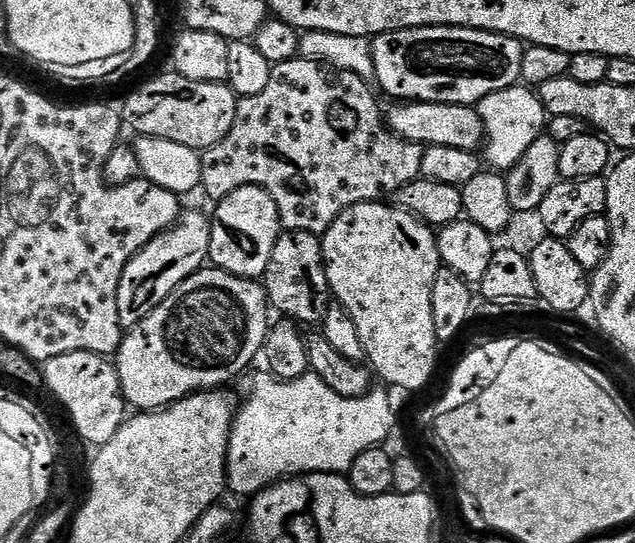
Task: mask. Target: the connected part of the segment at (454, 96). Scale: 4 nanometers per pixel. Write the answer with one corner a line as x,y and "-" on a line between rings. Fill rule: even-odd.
425,25
419,29
401,29
391,33
382,33
380,36
373,38
372,41
372,59
376,67
376,85
379,90
382,88
388,96
398,97
394,99
401,99
406,103
435,101
441,105
468,105
474,107
488,95
492,95
496,91
504,91
508,87
519,84
523,48
523,42
516,37
505,37
502,33
489,33
483,29
463,29
457,25

